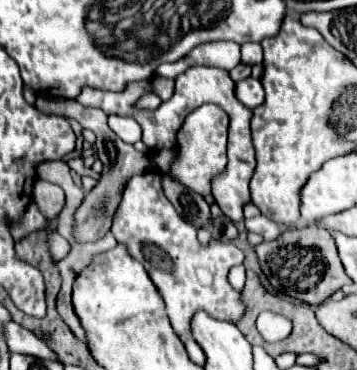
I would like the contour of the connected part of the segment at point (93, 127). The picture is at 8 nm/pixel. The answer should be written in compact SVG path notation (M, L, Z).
M43 98L43 102L37 102L37 108L47 112L47 114L57 114L57 116L67 116L73 118L75 122L79 122L83 128L91 130L95 134L95 150L97 150L97 158L103 162L103 170L99 176L99 182L93 190L89 190L83 198L83 202L79 204L79 208L73 214L73 240L79 244L87 244L87 242L97 242L99 238L103 238L109 228L111 228L111 220L121 204L121 194L123 188L127 184L127 180L135 174L143 174L151 168L151 160L147 154L137 152L133 148L133 144L123 142L121 138L115 136L115 132L107 126L107 114L99 108L87 108L79 102L65 102L65 100L53 100L53 98Z

